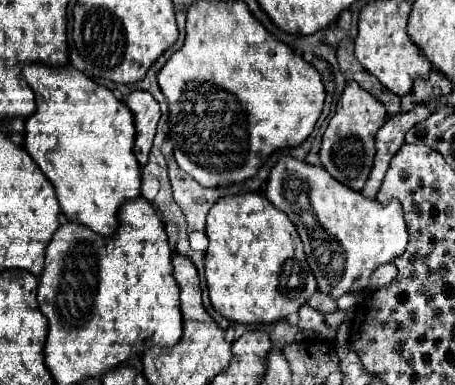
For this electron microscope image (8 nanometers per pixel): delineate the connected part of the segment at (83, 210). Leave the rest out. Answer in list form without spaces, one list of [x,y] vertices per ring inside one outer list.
[[[29,64],[23,76],[35,92],[37,112],[25,122],[25,148],[37,162],[41,172],[53,184],[63,214],[77,224],[89,226],[101,236],[111,236],[117,230],[119,208],[141,194],[141,168],[133,154],[135,126],[129,108],[115,98],[115,94],[97,82],[89,80],[73,66],[51,68],[43,64]]]

